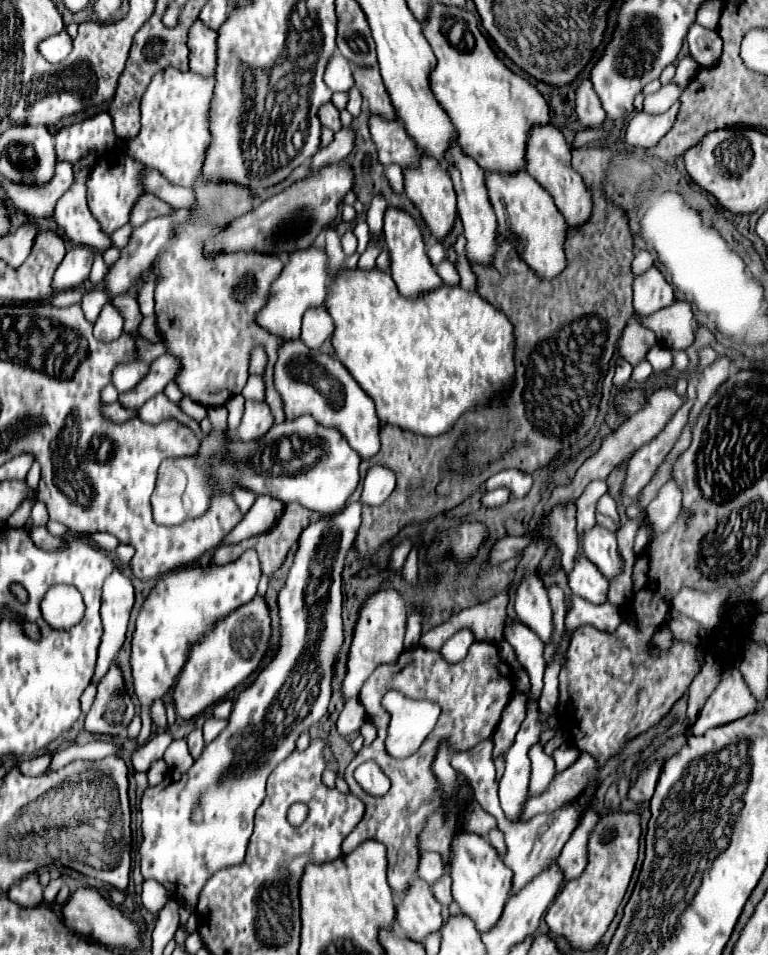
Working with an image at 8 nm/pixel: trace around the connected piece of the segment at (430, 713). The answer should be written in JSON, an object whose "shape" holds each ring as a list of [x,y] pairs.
{"shape":[[[387,693],[382,699],[382,705],[390,714],[385,741],[387,753],[393,759],[405,759],[413,755],[439,719],[437,703],[405,699],[403,695]]]}

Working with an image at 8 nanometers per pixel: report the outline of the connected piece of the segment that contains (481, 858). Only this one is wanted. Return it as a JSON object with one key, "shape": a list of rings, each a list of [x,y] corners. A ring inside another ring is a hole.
{"shape":[[[455,833],[451,843],[451,879],[453,879],[453,899],[459,903],[465,915],[469,915],[479,933],[487,933],[499,921],[503,907],[511,893],[513,871],[505,867],[497,851],[491,847],[489,841],[481,835],[469,833]]]}

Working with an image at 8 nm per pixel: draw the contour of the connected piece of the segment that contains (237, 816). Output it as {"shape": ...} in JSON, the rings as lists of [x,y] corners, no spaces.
{"shape":[[[349,503],[343,507],[343,511],[331,515],[331,517],[323,517],[315,523],[311,523],[301,539],[299,539],[299,549],[297,549],[297,555],[295,555],[295,563],[289,571],[289,577],[287,577],[287,583],[285,587],[279,591],[279,597],[277,597],[277,607],[279,607],[279,643],[277,643],[277,649],[275,649],[275,655],[273,659],[257,673],[257,677],[237,695],[235,699],[235,707],[233,707],[233,713],[229,717],[229,727],[217,737],[213,739],[211,743],[205,745],[205,751],[201,753],[201,757],[193,763],[193,767],[187,771],[187,773],[179,773],[179,771],[167,771],[165,779],[155,785],[155,787],[149,787],[145,793],[143,793],[143,799],[141,799],[141,813],[143,813],[143,843],[139,847],[139,855],[141,855],[141,873],[145,879],[157,879],[161,885],[165,885],[169,889],[169,895],[173,899],[183,899],[191,905],[193,913],[195,913],[195,907],[197,907],[197,899],[199,899],[199,893],[203,889],[203,885],[207,883],[207,879],[217,873],[219,869],[223,867],[229,867],[229,865],[237,865],[241,863],[241,859],[245,857],[245,851],[247,851],[247,845],[249,845],[249,837],[253,833],[253,815],[257,811],[257,807],[263,803],[265,799],[265,781],[269,777],[269,773],[273,771],[273,767],[277,767],[277,763],[281,763],[283,759],[289,757],[289,753],[295,749],[295,739],[307,731],[313,723],[317,723],[325,713],[327,713],[327,705],[329,705],[329,699],[331,699],[331,681],[333,681],[333,675],[335,675],[335,663],[337,663],[337,655],[339,655],[339,649],[343,645],[343,621],[341,621],[341,571],[343,571],[343,559],[347,555],[347,551],[351,549],[353,545],[353,539],[357,535],[357,527],[361,525],[361,503]]]}

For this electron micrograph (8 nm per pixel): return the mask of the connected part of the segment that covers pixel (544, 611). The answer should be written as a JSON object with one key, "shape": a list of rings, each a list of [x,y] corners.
{"shape":[[[531,573],[517,587],[515,611],[523,625],[527,625],[545,645],[551,643],[553,637],[553,621],[551,621],[551,605],[545,591],[545,585],[537,573]]]}

